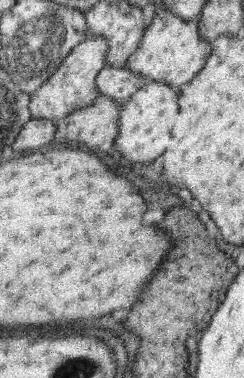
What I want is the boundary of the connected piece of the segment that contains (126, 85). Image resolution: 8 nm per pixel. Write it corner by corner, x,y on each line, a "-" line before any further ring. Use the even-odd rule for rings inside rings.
107,62
98,75
96,84
98,84
98,90
102,92
102,95
108,96
123,106
133,98
136,91
148,84
149,81
142,74
134,74
128,68
118,68
118,66
112,66
110,62

